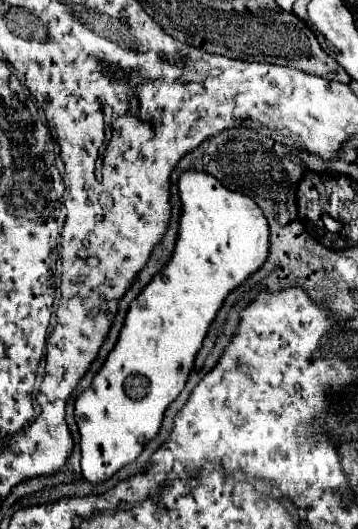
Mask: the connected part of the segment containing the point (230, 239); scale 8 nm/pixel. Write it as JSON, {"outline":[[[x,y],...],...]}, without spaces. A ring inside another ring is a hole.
{"outline":[[[187,171],[179,177],[179,195],[183,215],[171,261],[151,279],[135,303],[131,303],[117,345],[95,375],[91,389],[81,393],[75,401],[75,421],[81,433],[81,471],[89,483],[103,483],[113,477],[121,467],[139,457],[145,443],[157,437],[163,413],[185,387],[203,339],[217,311],[223,307],[225,297],[259,271],[269,257],[269,223],[251,197],[229,191],[211,175],[197,171]]]}

